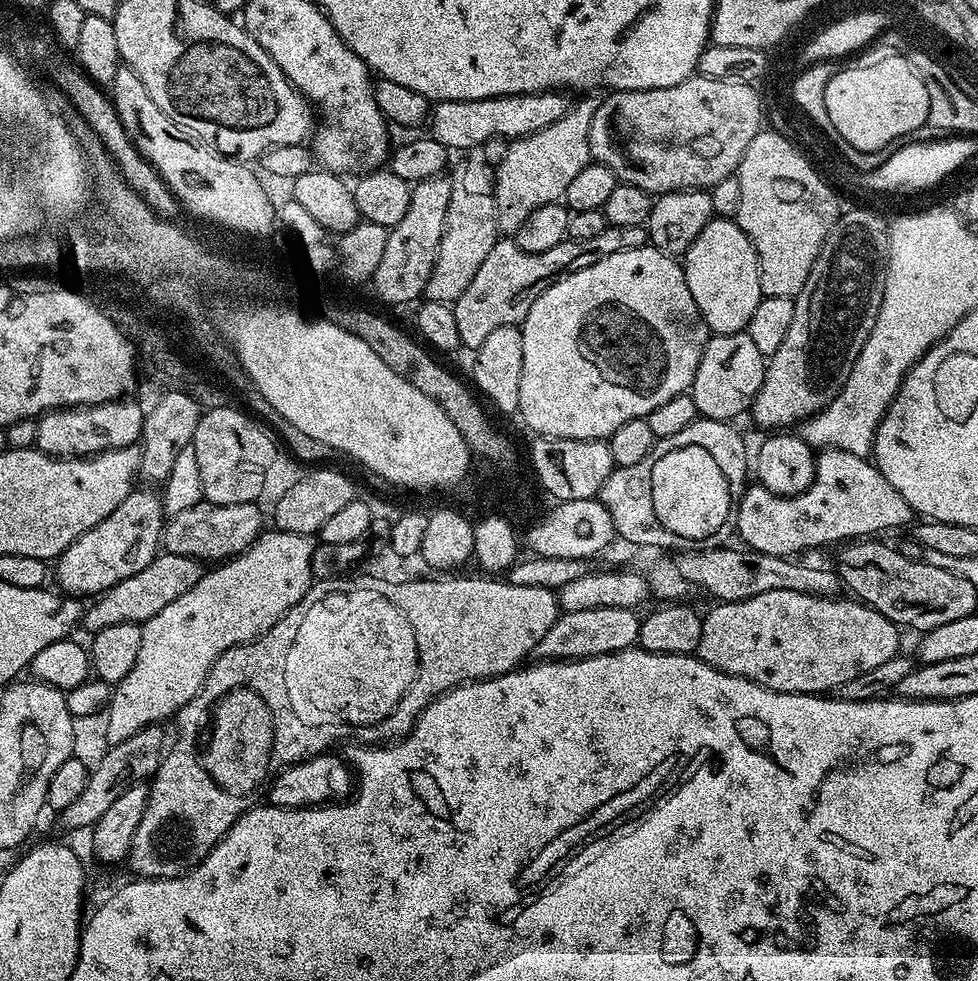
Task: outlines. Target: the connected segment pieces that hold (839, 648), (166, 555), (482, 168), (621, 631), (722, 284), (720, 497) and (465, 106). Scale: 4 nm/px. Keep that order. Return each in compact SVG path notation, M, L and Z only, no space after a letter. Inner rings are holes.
M766 590L754 598L717 603L717 608L703 613L702 642L695 655L718 671L738 678L746 678L775 692L806 692L828 694L842 682L890 662L901 651L901 629L869 604L855 598L840 600L836 596L811 596L798 590Z
M167 550L161 551L145 568L138 570L138 574L118 582L109 592L99 593L89 603L93 604L83 609L82 628L85 628L88 634L95 634L106 630L106 626L141 625L144 621L154 618L158 610L170 606L174 598L182 598L182 594L186 594L190 586L196 585L198 578L202 578L205 571L205 565L201 561Z
M476 154L469 156L472 156L469 160L460 160L456 169L455 164L451 169L450 210L446 214L446 226L434 270L424 287L424 296L428 300L449 306L462 298L462 293L466 291L466 286L470 286L474 274L478 274L478 266L486 262L486 254L490 254L498 239L493 165L479 160Z
M602 606L598 610L574 610L573 612L561 611L559 618L546 630L546 638L538 642L535 655L541 661L559 660L586 660L590 656L601 656L618 650L626 650L633 647L640 639L641 617L633 609L622 606Z
M713 218L706 226L706 230L702 230L702 234L698 234L698 238L694 238L694 246L690 246L690 250L684 253L682 267L686 286L690 286L690 294L702 314L704 325L708 327L709 333L721 336L722 334L743 332L747 329L750 318L753 316L754 310L758 310L758 302L762 299L760 263L750 238L740 229L735 219Z
M688 448L688 450L676 450L676 524L674 532L682 534L682 538L688 538L686 542L700 542L700 549L704 548L704 534L708 534L708 542L712 548L712 538L720 534L722 526L726 526L730 520L726 520L728 510L730 510L730 486L726 478L726 470L722 468L720 460L712 454L712 450L702 452L698 448Z
M553 90L477 100L442 100L431 109L430 135L450 150L476 150L479 144L484 144L487 140L496 140L499 136L504 142L511 142L519 136L529 136L550 126L550 122L558 122L558 118L566 115L570 107L570 100L564 96L567 95L563 91Z

